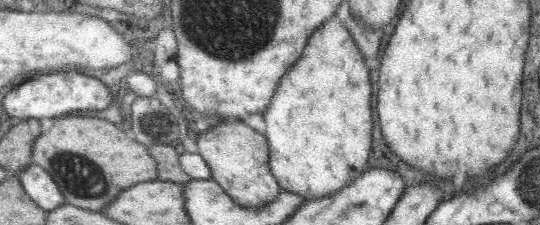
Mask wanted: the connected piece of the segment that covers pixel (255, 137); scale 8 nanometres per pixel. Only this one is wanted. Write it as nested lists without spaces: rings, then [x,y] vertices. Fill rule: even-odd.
[[[225,120],[215,127],[209,127],[206,132],[207,134],[201,134],[201,138],[195,139],[193,148],[205,158],[212,169],[213,179],[228,191],[233,201],[240,206],[251,209],[261,209],[277,201],[282,189],[270,166],[271,150],[265,134],[247,126],[243,120]]]

